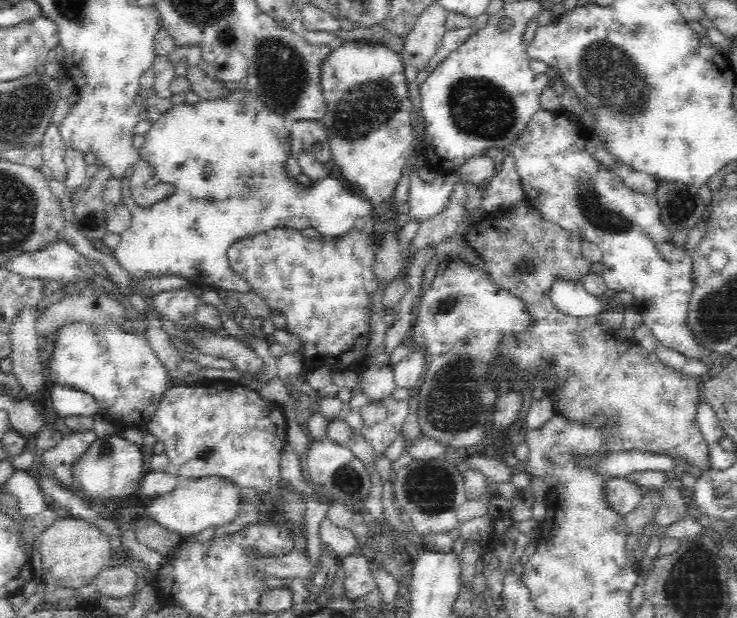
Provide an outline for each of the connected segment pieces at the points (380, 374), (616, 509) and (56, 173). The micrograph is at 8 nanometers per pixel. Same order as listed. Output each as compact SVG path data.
M370 365L365 370L359 371L356 387L370 403L380 403L390 398L395 389L392 366Z
M625 478L606 479L603 483L603 502L618 516L630 514L642 498L640 488Z
M52 120L46 130L44 130L43 138L40 141L44 157L44 170L57 180L65 182L67 179L67 166L65 163L67 146L59 131L59 127Z

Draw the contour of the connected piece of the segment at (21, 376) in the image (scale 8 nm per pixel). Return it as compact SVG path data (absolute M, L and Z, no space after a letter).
M24 309L18 315L18 322L13 324L11 353L13 369L11 373L16 377L20 392L24 396L40 396L44 390L47 376L40 361L39 349L34 331L34 316L36 309Z

